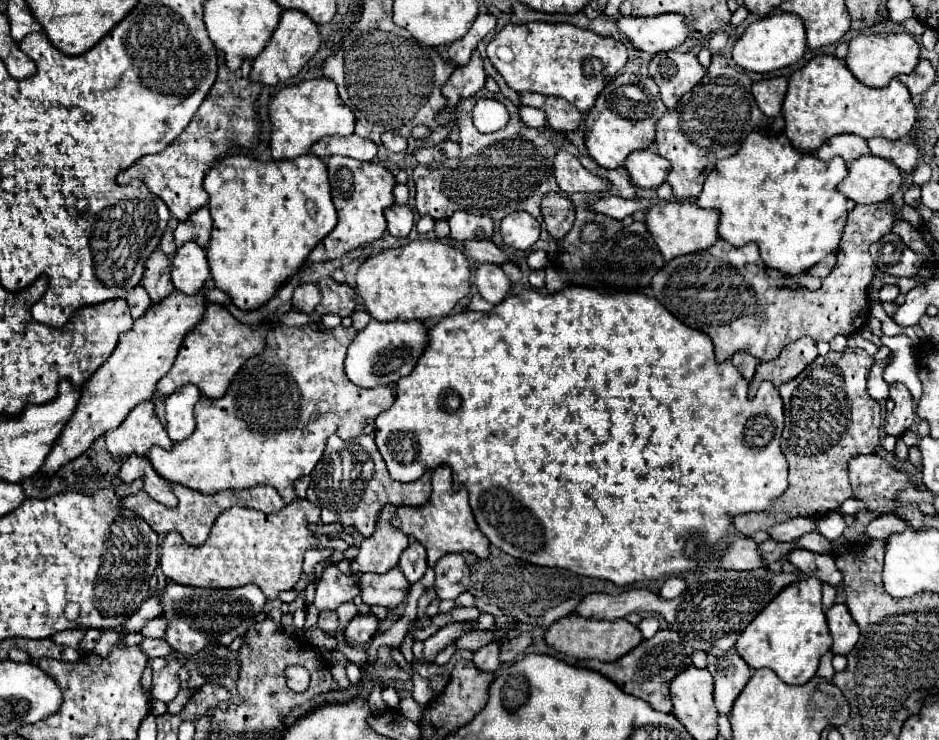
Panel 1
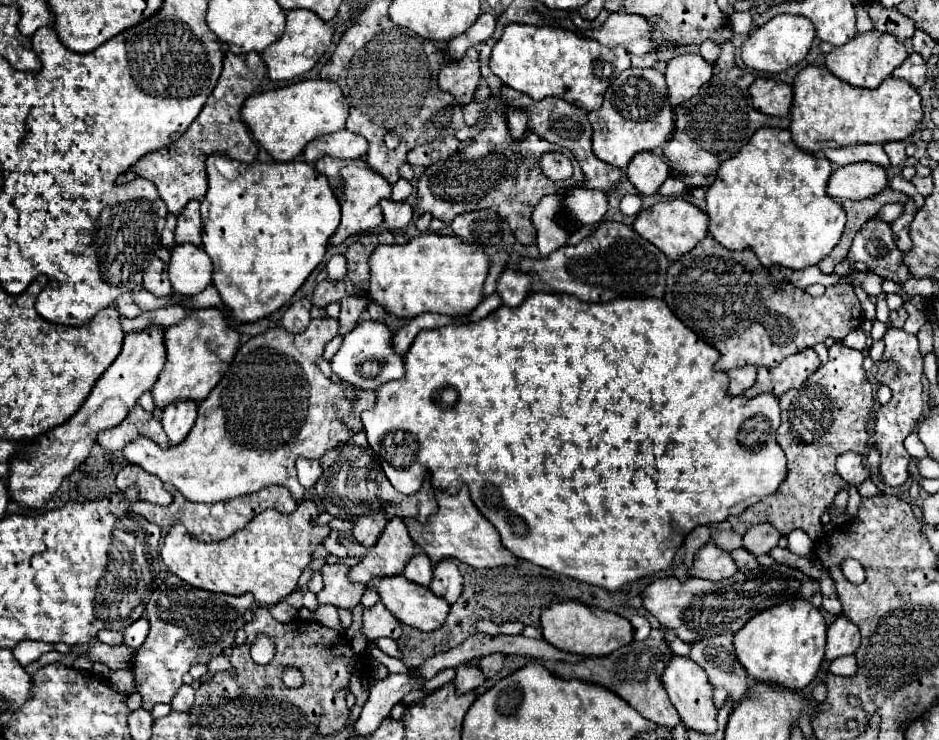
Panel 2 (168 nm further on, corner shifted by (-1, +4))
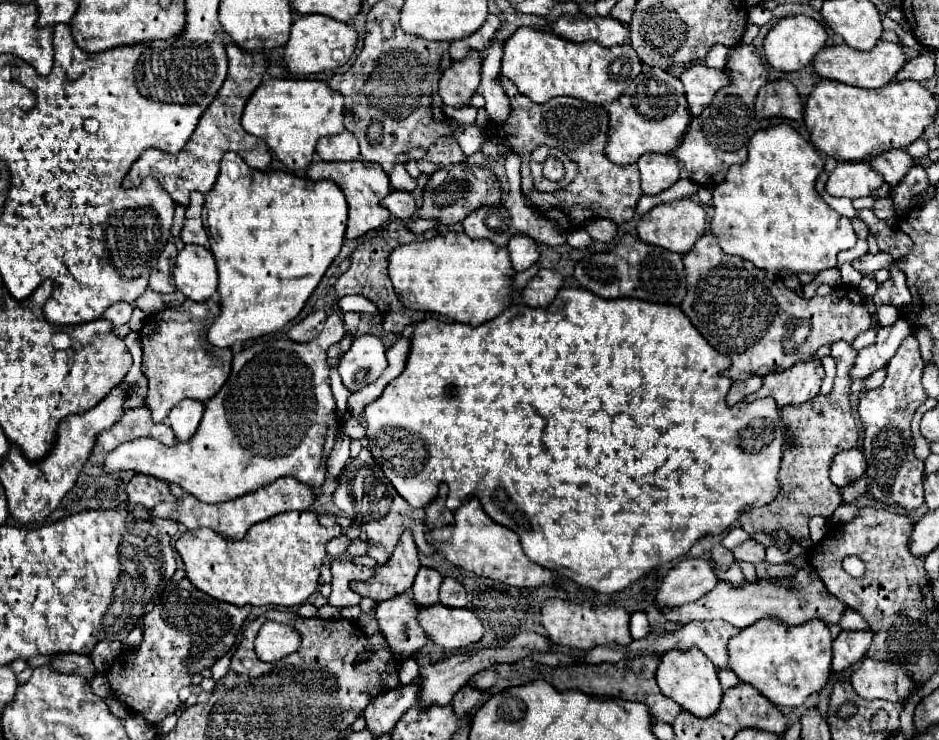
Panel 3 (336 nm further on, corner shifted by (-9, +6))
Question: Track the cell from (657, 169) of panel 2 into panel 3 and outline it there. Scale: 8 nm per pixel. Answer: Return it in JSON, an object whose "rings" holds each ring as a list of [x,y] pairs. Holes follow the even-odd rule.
{"rings":[[[644,154],[638,160],[638,168],[642,192],[650,196],[664,192],[680,178],[680,168],[672,154]]]}

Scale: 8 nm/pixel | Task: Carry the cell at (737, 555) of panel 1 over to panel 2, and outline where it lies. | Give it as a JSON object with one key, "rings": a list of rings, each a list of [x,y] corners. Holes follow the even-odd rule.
{"rings":[[[712,542],[706,544],[704,548],[700,548],[698,558],[694,558],[692,568],[688,572],[690,578],[704,578],[704,580],[726,580],[736,572],[736,564],[730,558],[728,552],[722,552],[718,546],[714,546]]]}

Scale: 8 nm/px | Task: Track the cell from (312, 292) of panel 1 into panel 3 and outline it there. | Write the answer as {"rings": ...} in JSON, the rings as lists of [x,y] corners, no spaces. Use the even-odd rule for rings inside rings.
{"rings":[[[312,310],[304,320],[300,320],[296,326],[290,328],[288,338],[294,342],[310,342],[322,332],[324,320],[326,320],[326,312]]]}

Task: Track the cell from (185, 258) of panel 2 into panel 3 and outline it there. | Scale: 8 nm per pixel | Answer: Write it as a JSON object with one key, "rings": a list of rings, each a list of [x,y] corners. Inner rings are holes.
{"rings":[[[194,244],[184,246],[178,252],[172,276],[176,288],[186,298],[196,302],[212,298],[218,286],[218,272],[212,252]]]}

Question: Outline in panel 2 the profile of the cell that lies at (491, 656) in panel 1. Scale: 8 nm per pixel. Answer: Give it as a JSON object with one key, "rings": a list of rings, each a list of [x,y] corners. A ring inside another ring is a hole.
{"rings":[[[466,664],[456,668],[456,678],[454,678],[456,694],[466,694],[470,690],[476,690],[482,684],[484,684],[484,674],[478,668],[470,668]]]}

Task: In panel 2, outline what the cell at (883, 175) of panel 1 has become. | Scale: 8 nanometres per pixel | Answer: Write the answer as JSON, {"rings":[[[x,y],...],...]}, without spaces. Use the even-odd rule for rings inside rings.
{"rings":[[[862,162],[834,170],[828,180],[826,194],[836,200],[866,200],[880,194],[886,186],[886,170],[882,166]]]}

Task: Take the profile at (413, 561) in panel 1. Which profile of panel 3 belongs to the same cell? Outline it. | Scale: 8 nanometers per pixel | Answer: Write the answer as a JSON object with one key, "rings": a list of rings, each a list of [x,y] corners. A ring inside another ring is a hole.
{"rings":[[[422,566],[414,584],[412,584],[412,592],[414,592],[414,600],[418,606],[430,606],[438,602],[438,588],[442,582],[442,574],[436,568],[426,568]]]}

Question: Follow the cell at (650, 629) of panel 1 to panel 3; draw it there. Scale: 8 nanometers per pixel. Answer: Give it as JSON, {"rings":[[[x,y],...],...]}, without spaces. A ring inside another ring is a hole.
{"rings":[[[634,612],[632,614],[632,620],[630,620],[630,634],[634,640],[640,640],[640,638],[646,638],[650,634],[650,624],[648,624],[648,618],[644,612]]]}

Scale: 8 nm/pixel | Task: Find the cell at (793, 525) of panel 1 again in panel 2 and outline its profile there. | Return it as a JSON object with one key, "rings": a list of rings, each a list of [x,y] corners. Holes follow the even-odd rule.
{"rings":[[[756,524],[756,526],[750,526],[742,536],[742,546],[752,556],[762,556],[762,554],[768,554],[778,544],[778,538],[780,534],[776,532],[774,526]]]}

